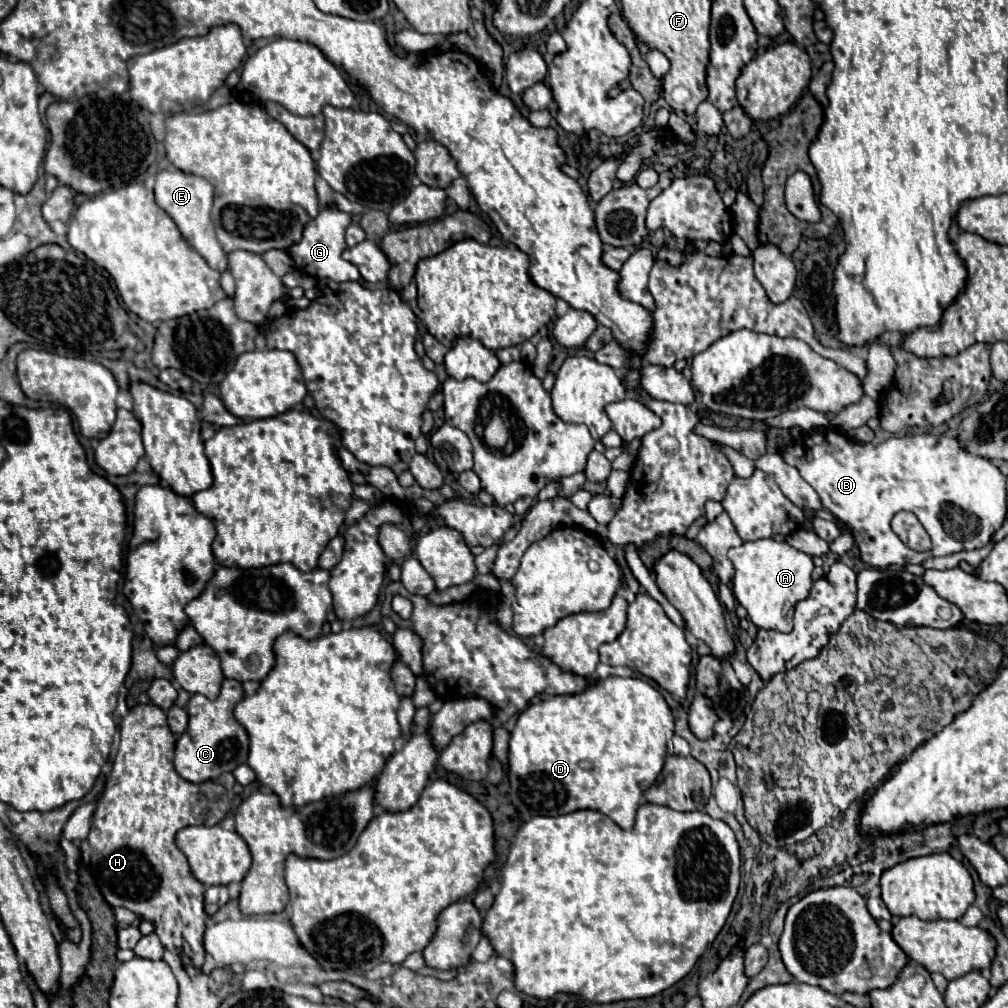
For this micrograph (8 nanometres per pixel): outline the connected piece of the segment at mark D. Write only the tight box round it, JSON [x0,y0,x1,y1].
[508,676,674,830]

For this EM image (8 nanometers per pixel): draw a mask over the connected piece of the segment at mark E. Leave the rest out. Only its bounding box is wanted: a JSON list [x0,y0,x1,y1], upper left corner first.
[154,170,228,274]

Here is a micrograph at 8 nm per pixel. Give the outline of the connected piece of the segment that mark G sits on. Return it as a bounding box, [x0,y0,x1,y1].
[288,206,364,282]

